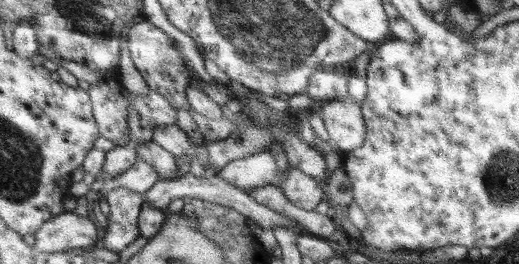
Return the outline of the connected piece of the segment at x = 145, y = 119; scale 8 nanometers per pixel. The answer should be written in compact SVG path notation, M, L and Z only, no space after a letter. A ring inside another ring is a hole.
M149 89L147 94L128 93L129 143L136 146L151 141L153 131L158 124L175 125L177 111L170 102L156 90Z

